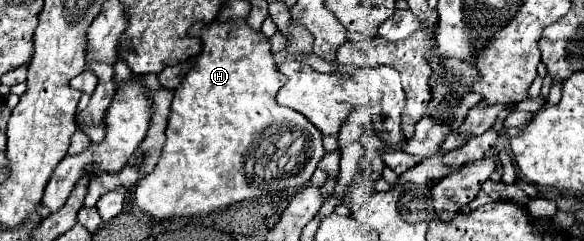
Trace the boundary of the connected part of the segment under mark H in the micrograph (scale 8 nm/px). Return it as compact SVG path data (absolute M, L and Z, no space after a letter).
M245 18L229 22L213 20L209 24L195 22L189 34L199 34L203 48L195 56L195 64L185 80L173 92L163 154L155 170L137 182L137 206L157 218L199 216L221 210L231 202L305 186L325 154L323 140L319 144L309 144L309 120L303 114L277 104L275 94L287 78L277 70L269 38L247 26Z

